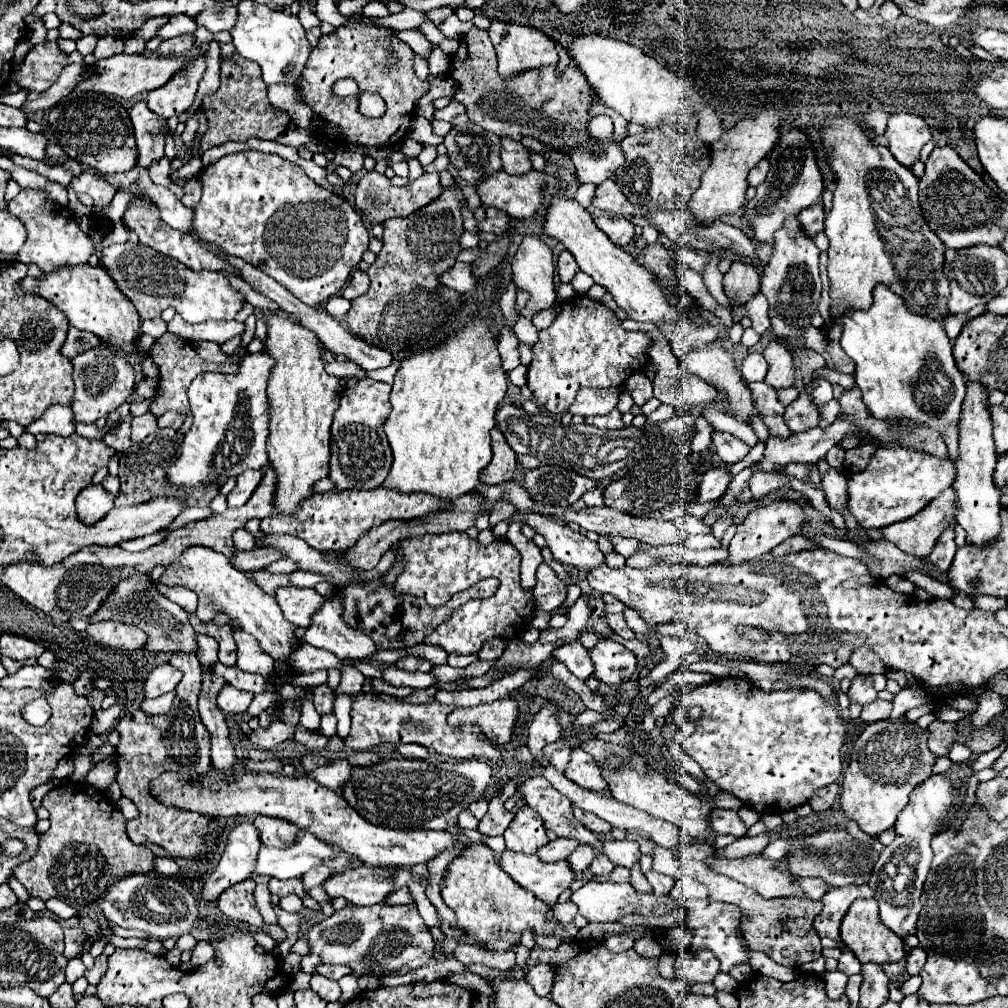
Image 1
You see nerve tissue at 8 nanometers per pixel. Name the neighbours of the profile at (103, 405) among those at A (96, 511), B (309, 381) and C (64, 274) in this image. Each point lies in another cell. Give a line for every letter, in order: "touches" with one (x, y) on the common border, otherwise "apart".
A: apart
B: apart
C: touches (113, 348)

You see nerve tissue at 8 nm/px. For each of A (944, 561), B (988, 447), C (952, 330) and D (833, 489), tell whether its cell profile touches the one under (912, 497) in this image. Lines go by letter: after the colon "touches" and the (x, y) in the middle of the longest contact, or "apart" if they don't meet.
A: apart
B: touches (955, 474)
C: apart
D: touches (847, 490)

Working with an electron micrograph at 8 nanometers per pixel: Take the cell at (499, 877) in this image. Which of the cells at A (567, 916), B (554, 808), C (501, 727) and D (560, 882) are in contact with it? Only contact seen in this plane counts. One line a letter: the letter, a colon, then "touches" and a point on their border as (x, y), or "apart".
A: touches (564, 925)
B: apart
C: apart
D: touches (520, 884)

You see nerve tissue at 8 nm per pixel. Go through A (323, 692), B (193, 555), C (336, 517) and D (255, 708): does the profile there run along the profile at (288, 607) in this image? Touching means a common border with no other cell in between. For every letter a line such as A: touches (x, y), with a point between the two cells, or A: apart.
A: apart
B: touches (282, 612)
C: apart
D: apart

